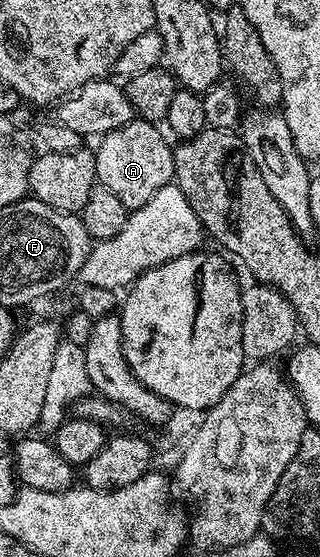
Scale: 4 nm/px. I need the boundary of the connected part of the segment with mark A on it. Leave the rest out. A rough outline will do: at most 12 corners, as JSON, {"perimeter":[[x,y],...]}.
{"perimeter":[[133,120],[95,147],[97,183],[128,212],[175,179],[174,146]]}

